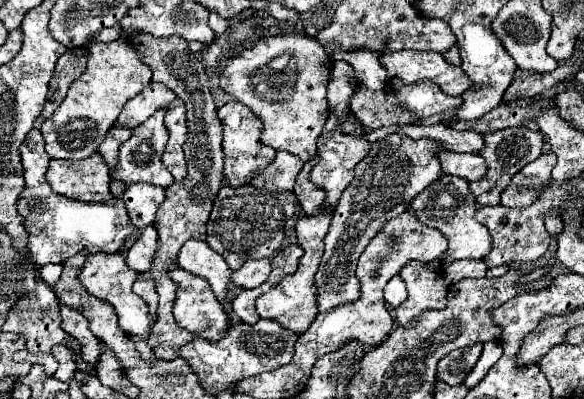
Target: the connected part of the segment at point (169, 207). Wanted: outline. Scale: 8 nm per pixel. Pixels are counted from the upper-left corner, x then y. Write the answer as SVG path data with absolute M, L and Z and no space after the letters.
M122 32L120 36L126 44L134 46L138 56L144 64L152 70L152 80L162 82L168 86L186 106L186 122L188 122L188 138L184 142L184 156L188 162L188 176L182 182L174 182L166 188L166 200L158 208L154 226L158 230L158 248L152 260L152 268L138 278L152 278L156 282L156 292L160 298L158 306L158 320L152 326L152 350L160 360L176 360L180 358L180 348L196 338L176 326L172 316L172 306L176 298L176 284L168 278L168 270L176 264L176 256L182 244L190 238L206 240L206 222L214 204L214 198L222 184L222 166L224 166L224 152L222 152L222 124L216 116L216 104L210 94L210 76L198 54L190 52L188 42L180 36L170 38L156 38L148 36L146 32Z

